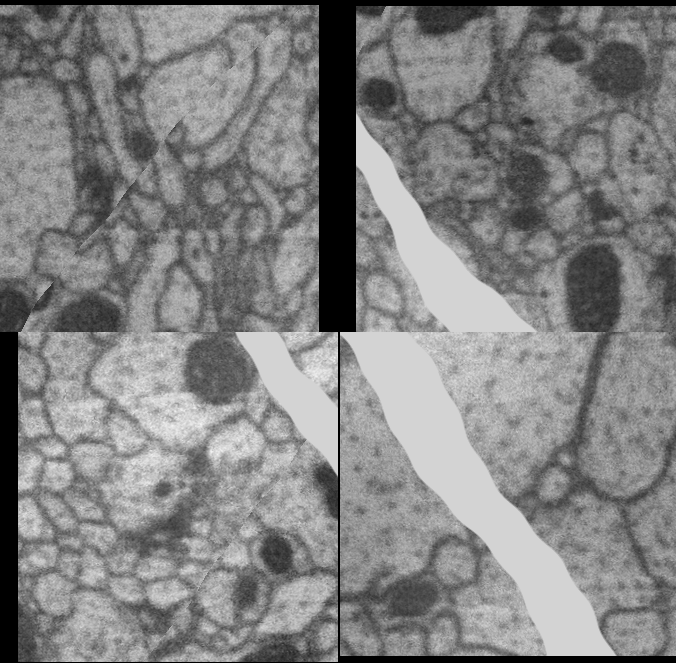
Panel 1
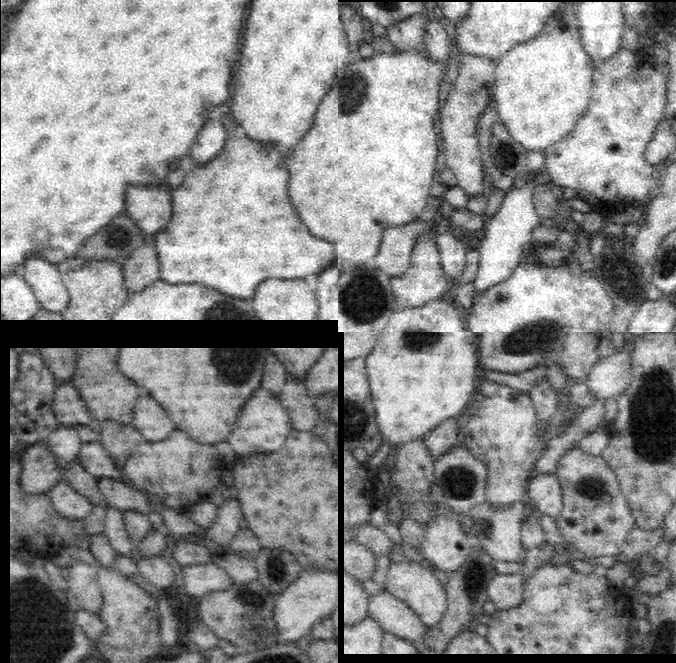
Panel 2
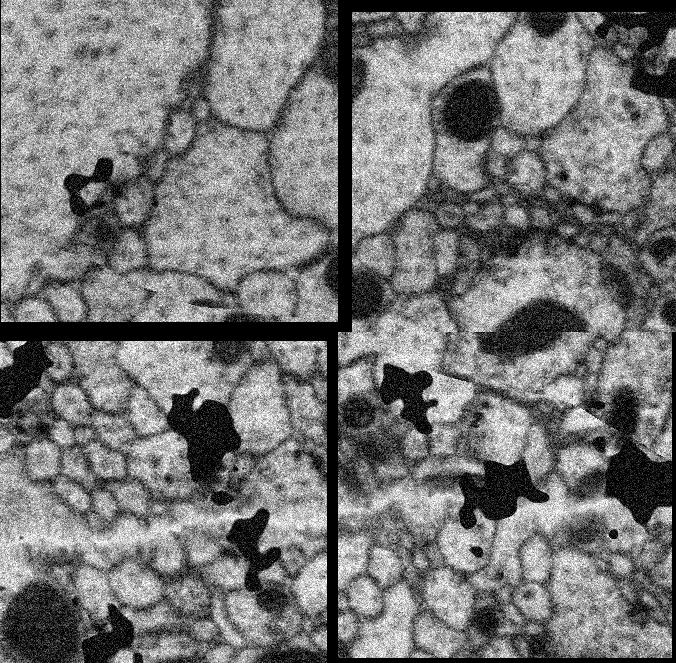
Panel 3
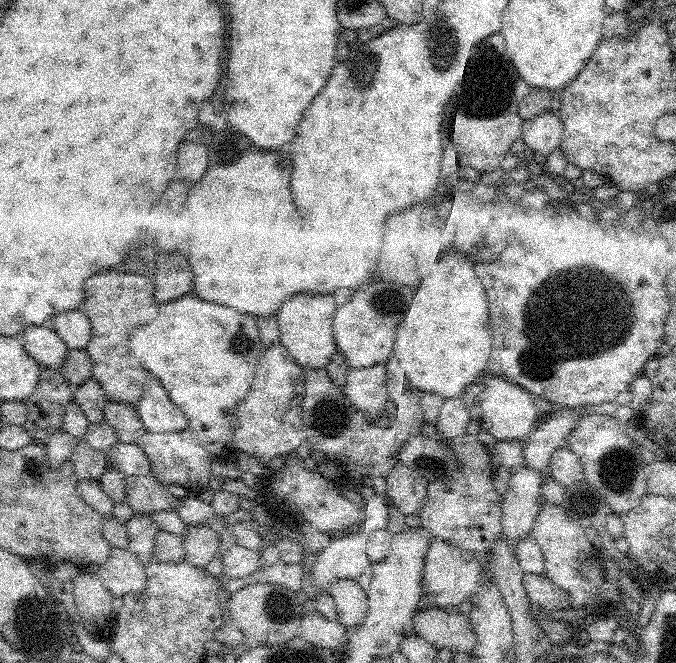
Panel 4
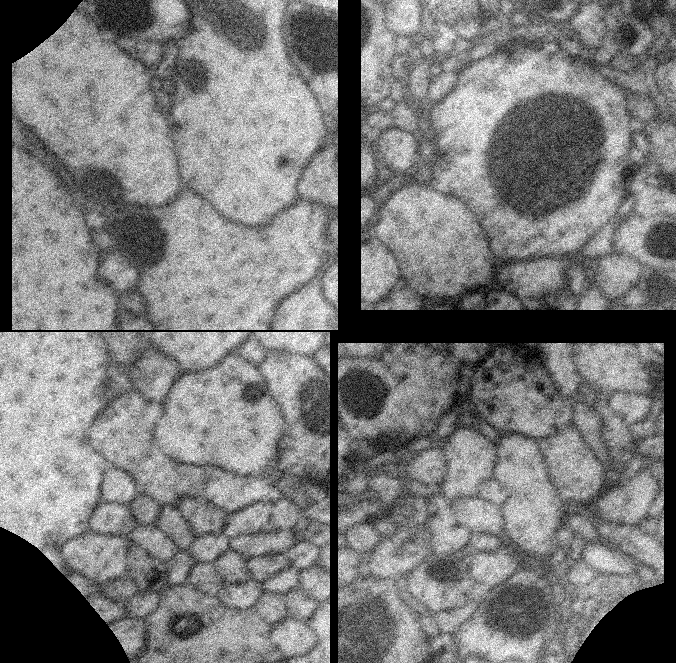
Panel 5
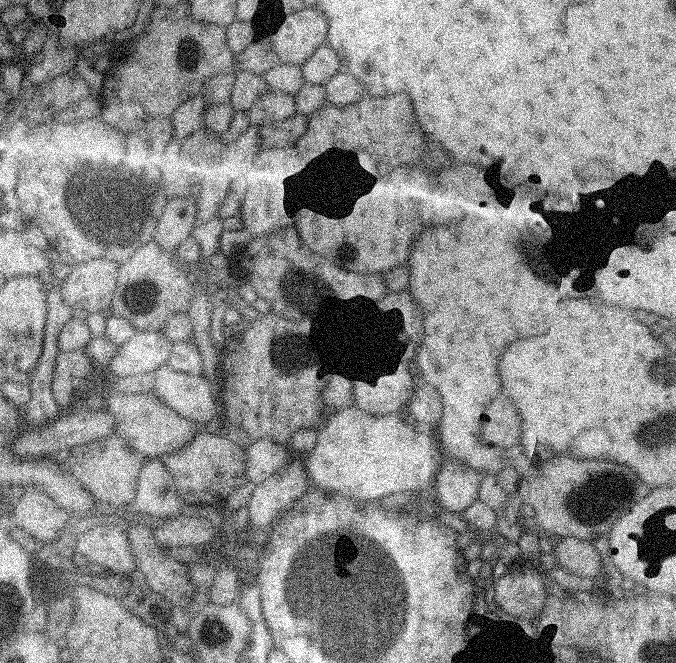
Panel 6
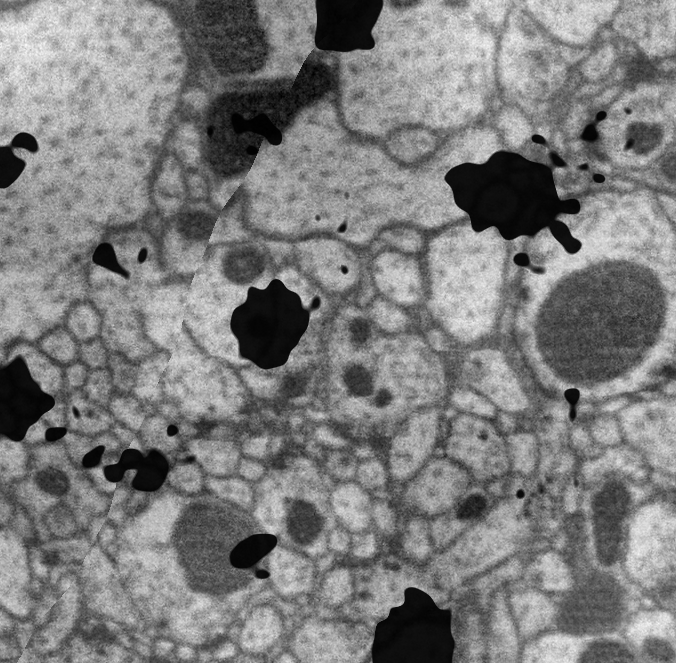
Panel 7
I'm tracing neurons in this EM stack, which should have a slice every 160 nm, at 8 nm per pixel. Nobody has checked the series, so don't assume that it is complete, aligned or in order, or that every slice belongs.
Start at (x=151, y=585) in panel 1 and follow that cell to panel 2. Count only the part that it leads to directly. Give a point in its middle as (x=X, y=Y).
(x=198, y=580)

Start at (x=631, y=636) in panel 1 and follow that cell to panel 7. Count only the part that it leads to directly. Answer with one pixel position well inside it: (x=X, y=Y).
(x=334, y=267)

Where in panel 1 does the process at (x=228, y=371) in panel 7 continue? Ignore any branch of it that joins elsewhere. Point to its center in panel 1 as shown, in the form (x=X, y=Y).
(x=123, y=434)

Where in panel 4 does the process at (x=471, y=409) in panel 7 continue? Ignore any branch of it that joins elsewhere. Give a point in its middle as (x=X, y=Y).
(x=453, y=420)

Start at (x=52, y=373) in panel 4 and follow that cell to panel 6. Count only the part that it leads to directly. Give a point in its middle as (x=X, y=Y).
(x=258, y=57)

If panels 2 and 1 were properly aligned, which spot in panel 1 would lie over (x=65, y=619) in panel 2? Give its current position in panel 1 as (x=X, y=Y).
(x=37, y=633)

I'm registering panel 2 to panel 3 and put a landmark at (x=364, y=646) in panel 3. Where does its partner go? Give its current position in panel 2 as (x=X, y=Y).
(x=348, y=636)

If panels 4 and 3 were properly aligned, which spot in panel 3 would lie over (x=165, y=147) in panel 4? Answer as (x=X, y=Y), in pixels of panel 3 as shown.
(x=150, y=115)

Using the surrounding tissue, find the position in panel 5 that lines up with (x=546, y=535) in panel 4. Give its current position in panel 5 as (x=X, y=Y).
(x=618, y=383)

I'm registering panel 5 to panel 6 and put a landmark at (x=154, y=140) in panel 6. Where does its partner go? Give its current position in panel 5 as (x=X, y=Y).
(x=281, y=594)

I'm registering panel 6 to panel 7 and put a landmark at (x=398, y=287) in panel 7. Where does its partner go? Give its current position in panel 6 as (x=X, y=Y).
(x=379, y=399)

